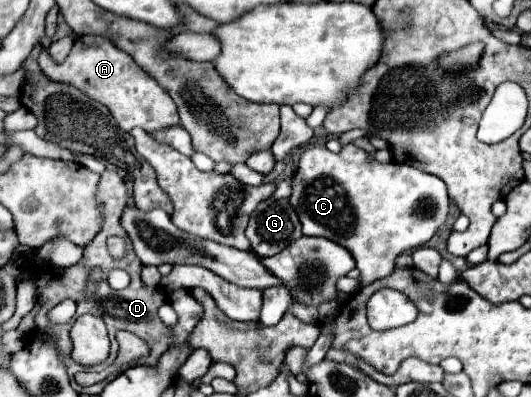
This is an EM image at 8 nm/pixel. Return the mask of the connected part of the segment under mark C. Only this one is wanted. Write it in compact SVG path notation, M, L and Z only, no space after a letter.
M346 144L338 154L330 152L326 146L312 146L302 154L294 176L290 204L298 210L302 232L306 236L324 236L334 242L342 242L342 246L354 254L356 268L360 270L360 288L364 288L374 280L392 274L396 258L402 252L424 246L438 232L438 228L446 222L450 200L446 184L438 176L396 162L368 162L368 152L356 148L354 144Z

